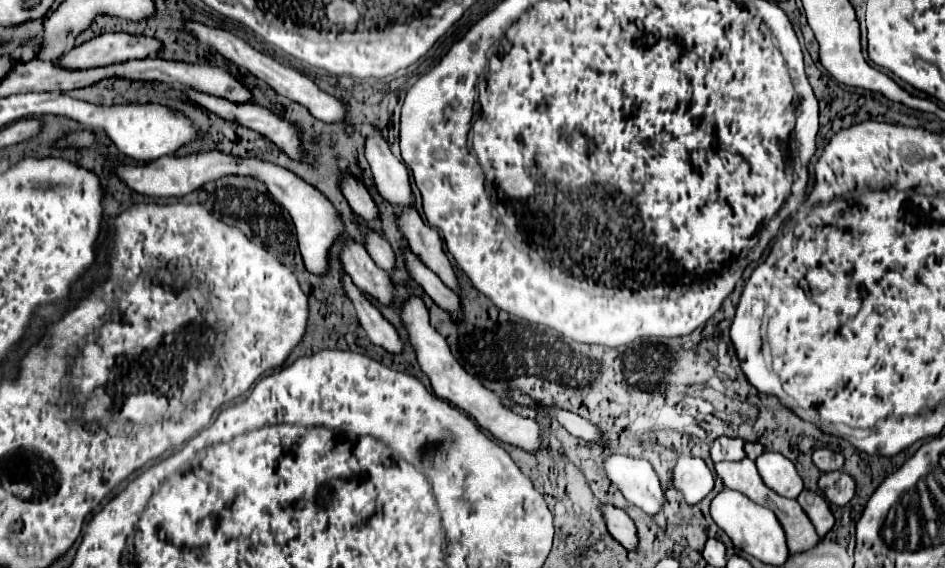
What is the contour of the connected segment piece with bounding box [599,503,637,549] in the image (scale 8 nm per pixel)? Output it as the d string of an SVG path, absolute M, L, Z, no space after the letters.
M599 503L603 511L603 519L607 523L609 533L627 549L633 549L637 543L637 533L635 533L635 523L629 519L629 515L623 509L617 509L613 505L603 505Z

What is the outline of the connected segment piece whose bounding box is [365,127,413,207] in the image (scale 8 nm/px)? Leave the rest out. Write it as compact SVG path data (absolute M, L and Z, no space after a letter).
M377 127L365 137L365 157L369 161L377 191L393 205L413 203L407 167L391 153L389 143Z

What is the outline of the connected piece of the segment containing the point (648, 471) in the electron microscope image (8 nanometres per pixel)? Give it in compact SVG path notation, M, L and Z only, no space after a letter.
M613 453L603 461L603 469L609 481L623 493L629 503L649 515L661 509L663 489L651 463L647 463L645 459Z

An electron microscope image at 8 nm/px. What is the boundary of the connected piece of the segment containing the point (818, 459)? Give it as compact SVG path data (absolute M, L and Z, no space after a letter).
M817 449L813 453L813 465L821 471L821 473L829 473L829 471L839 471L843 467L843 455L829 451L829 449Z

